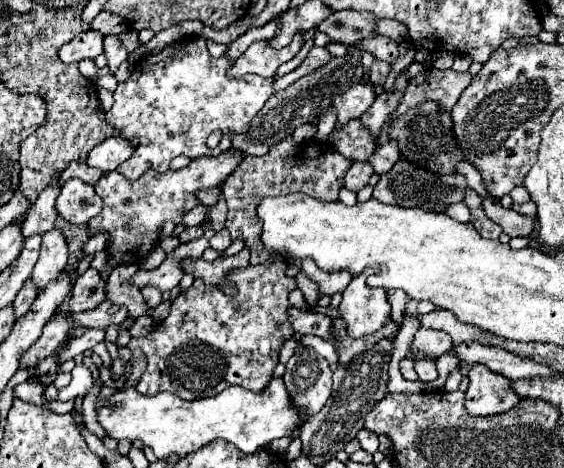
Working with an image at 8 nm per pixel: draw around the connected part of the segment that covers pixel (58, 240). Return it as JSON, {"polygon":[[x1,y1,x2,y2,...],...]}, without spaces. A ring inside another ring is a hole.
{"polygon":[[58,229,48,231,42,237,42,249,40,249,40,259,34,265,32,271,32,281,36,283,38,291,42,291,50,281,56,281,60,273,64,271,68,261,68,247,66,239]]}

